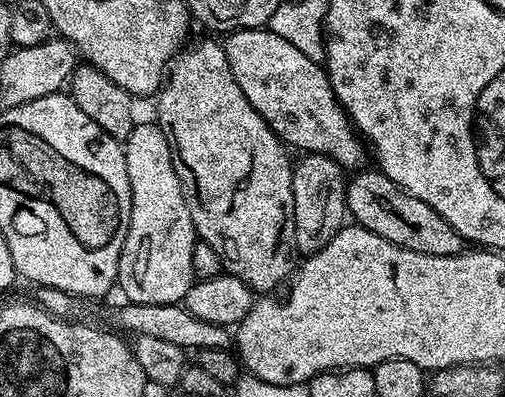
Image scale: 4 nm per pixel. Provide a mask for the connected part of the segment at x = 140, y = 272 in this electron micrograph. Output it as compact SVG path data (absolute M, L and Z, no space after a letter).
M138 122L135 123L130 137L124 142L124 147L128 182L132 190L132 210L128 222L128 234L124 238L118 263L117 287L119 289L122 287L125 299L131 304L182 304L195 281L192 250L196 243L196 233L192 214L182 193L182 183L174 169L168 138L164 138L164 130L157 122L150 124Z

